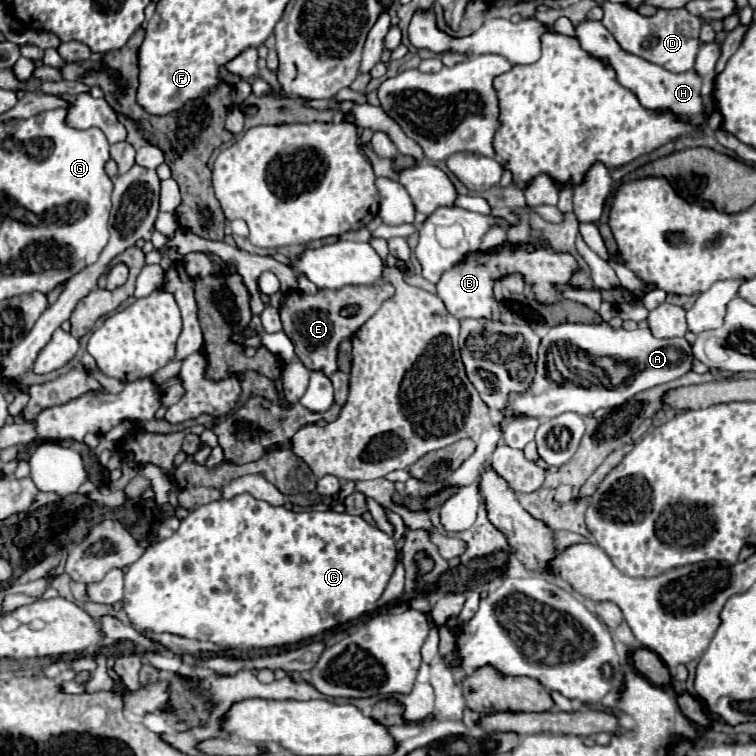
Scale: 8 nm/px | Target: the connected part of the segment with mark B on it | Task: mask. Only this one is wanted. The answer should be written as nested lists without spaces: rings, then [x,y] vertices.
[[[504,245],[500,247],[490,259],[486,259],[484,263],[480,261],[460,261],[458,265],[454,265],[448,273],[444,273],[444,277],[440,279],[438,287],[438,297],[444,301],[446,309],[456,317],[456,319],[464,319],[464,317],[490,317],[496,299],[492,295],[492,285],[496,279],[510,275],[510,273],[522,273],[526,283],[530,283],[534,287],[534,295],[538,301],[560,301],[562,297],[552,289],[554,283],[564,283],[568,285],[568,279],[572,275],[572,271],[576,271],[576,259],[568,253],[556,253],[556,251],[548,251],[548,249],[536,249],[532,253],[528,253],[524,249],[524,245]]]

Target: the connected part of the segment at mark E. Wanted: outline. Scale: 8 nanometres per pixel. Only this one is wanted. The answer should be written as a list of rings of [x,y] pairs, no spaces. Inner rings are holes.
[[[376,283],[370,287],[344,287],[344,289],[320,289],[316,295],[306,295],[302,291],[292,291],[286,293],[286,301],[280,307],[280,319],[284,325],[284,333],[290,337],[290,341],[294,341],[296,347],[296,355],[298,359],[312,371],[312,369],[320,369],[324,371],[332,383],[334,383],[334,395],[336,395],[336,403],[344,405],[346,397],[348,397],[348,385],[346,385],[346,377],[344,373],[340,373],[338,365],[336,365],[336,357],[338,357],[338,347],[344,339],[352,337],[378,309],[380,305],[390,299],[394,295],[394,287],[390,283]],[[346,307],[358,307],[358,311],[350,317],[342,317],[340,311]]]

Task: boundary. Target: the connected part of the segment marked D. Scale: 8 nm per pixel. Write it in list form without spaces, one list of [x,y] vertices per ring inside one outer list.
[[[608,1],[602,3],[600,7],[604,11],[600,23],[614,35],[614,39],[626,53],[638,55],[672,73],[684,73],[694,67],[694,59],[700,47],[700,39],[698,39],[702,25],[700,17],[688,13],[686,9],[672,9],[672,11],[658,9],[656,15],[642,17],[638,11],[634,11],[624,3],[608,3]]]

